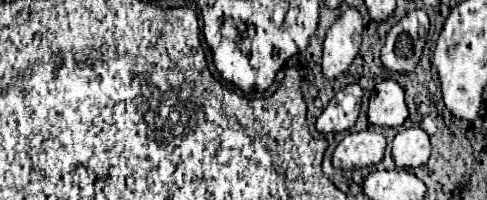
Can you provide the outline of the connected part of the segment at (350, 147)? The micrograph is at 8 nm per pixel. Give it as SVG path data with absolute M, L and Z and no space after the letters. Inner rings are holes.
M348 132L336 146L332 164L334 168L364 168L380 164L386 150L386 138L380 132Z

